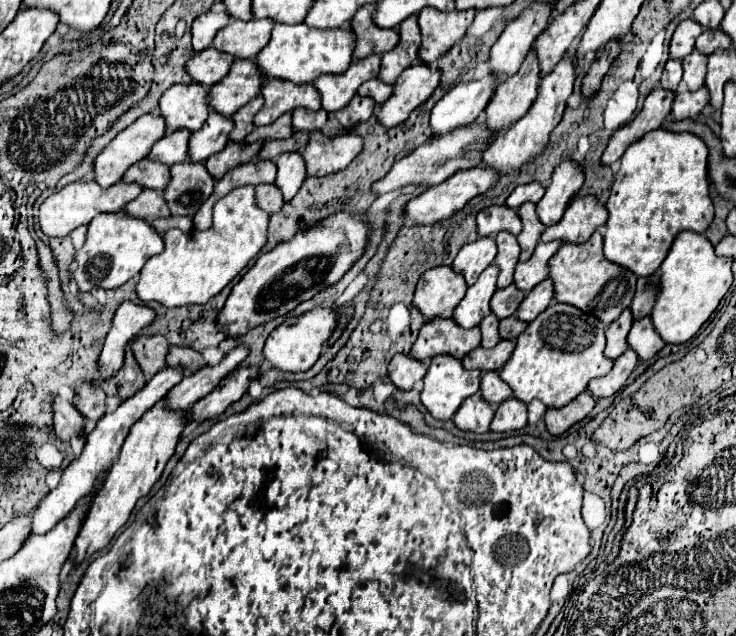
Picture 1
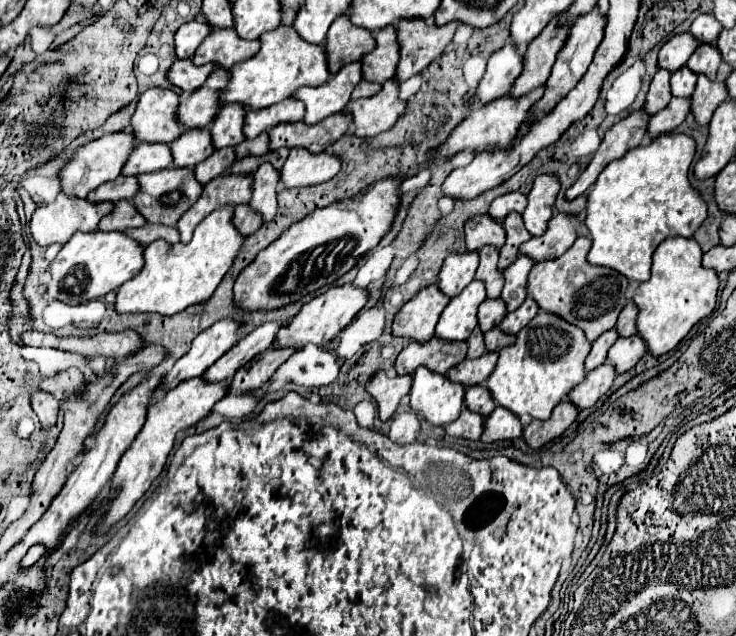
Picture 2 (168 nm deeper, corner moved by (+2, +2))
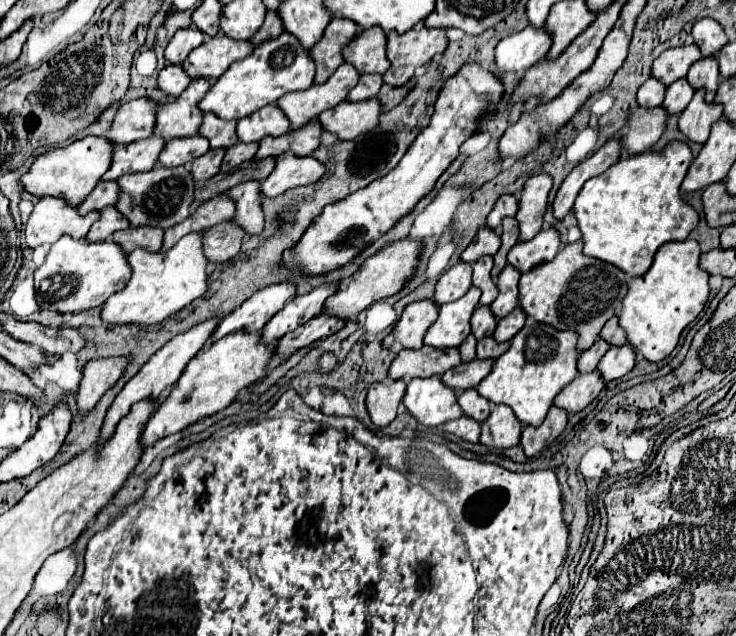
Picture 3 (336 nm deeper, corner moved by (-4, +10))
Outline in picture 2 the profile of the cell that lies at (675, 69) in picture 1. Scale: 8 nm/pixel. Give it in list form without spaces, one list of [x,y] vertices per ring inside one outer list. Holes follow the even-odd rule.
[[[660,69],[654,75],[652,83],[650,83],[650,89],[648,89],[648,95],[646,95],[646,101],[644,101],[642,109],[648,115],[654,115],[660,109],[664,109],[670,99],[672,99],[672,95],[670,95],[670,73],[666,73],[664,69]]]

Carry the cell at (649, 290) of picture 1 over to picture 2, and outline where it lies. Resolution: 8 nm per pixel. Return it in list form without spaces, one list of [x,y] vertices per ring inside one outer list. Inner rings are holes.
[[[626,305],[626,309],[622,309],[622,313],[618,315],[618,321],[616,321],[616,331],[618,331],[618,337],[632,337],[636,335],[634,333],[634,305]]]

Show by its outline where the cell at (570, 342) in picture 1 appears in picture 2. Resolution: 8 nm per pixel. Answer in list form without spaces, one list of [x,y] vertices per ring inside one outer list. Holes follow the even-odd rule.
[[[538,313],[518,335],[516,343],[498,353],[498,363],[492,375],[486,379],[496,405],[512,411],[514,415],[530,415],[532,419],[546,421],[560,401],[586,377],[584,359],[590,351],[590,343],[582,329],[566,325],[552,313]]]

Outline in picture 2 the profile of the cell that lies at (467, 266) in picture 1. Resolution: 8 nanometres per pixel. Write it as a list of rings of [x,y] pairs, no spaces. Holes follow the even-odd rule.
[[[478,253],[448,255],[438,275],[438,289],[450,299],[460,295],[460,291],[474,279],[474,265],[478,265]]]

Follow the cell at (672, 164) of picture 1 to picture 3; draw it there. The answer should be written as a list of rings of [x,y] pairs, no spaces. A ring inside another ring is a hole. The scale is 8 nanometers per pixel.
[[[670,141],[660,151],[622,157],[598,177],[586,181],[574,203],[584,253],[616,265],[632,277],[644,275],[660,245],[686,239],[700,221],[698,211],[680,195],[680,183],[690,163],[690,147],[684,141]]]

